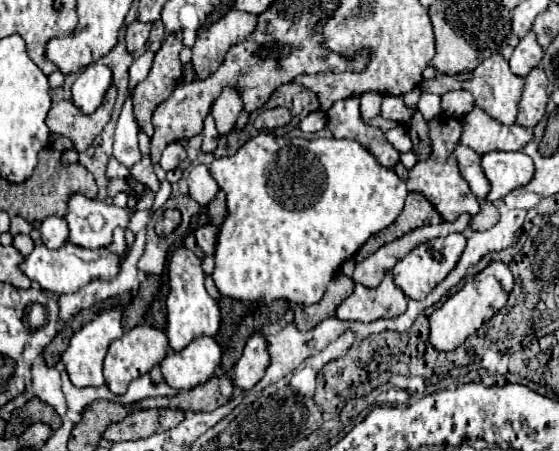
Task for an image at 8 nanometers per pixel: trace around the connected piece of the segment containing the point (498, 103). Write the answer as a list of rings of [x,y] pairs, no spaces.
[[[492,55],[492,57],[484,59],[472,71],[472,77],[466,79],[466,81],[458,81],[456,77],[450,77],[450,75],[438,75],[436,79],[428,79],[428,81],[424,81],[420,85],[422,91],[432,91],[432,93],[438,93],[438,95],[444,95],[444,93],[454,91],[454,89],[466,89],[466,91],[470,91],[474,95],[476,107],[484,109],[490,117],[494,117],[496,121],[500,121],[504,125],[512,125],[514,119],[516,119],[522,87],[524,87],[524,79],[518,77],[518,75],[512,75],[512,71],[508,67],[508,61],[502,59],[502,55]]]

